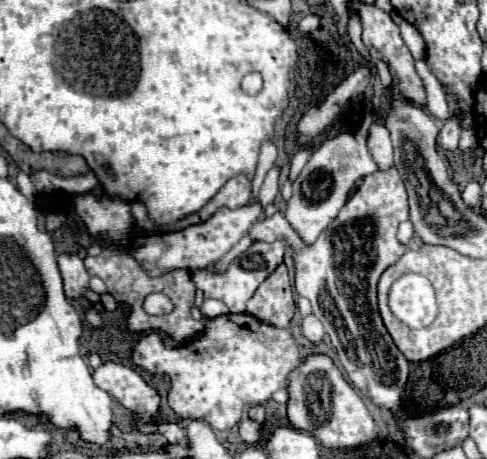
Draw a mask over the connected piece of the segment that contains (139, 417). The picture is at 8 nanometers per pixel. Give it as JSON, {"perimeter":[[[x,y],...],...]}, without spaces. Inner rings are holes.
{"perimeter":[[[106,361],[102,363],[98,369],[94,369],[92,373],[94,377],[94,383],[98,387],[102,387],[104,391],[108,391],[118,403],[122,403],[130,413],[132,413],[132,419],[134,419],[134,431],[138,433],[144,433],[144,435],[150,435],[150,433],[160,433],[168,439],[168,443],[182,443],[186,433],[176,425],[176,423],[156,423],[156,417],[158,417],[158,409],[160,409],[160,395],[158,391],[148,385],[144,381],[144,377],[134,371],[132,367],[126,367],[126,365],[120,365],[120,363],[112,363],[112,361]]]}

